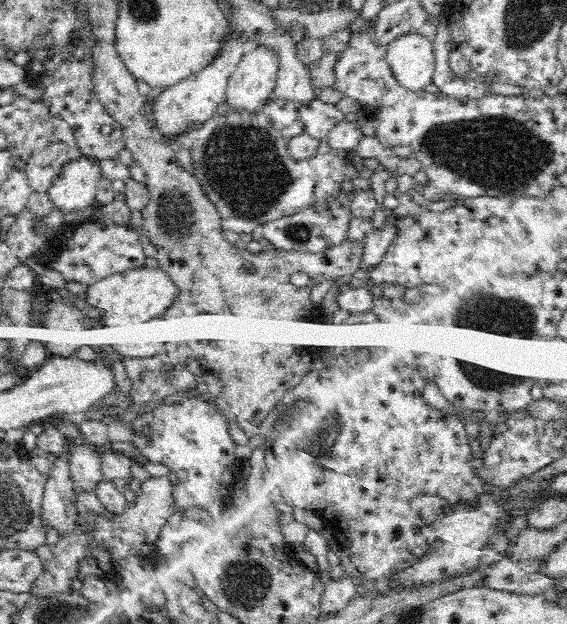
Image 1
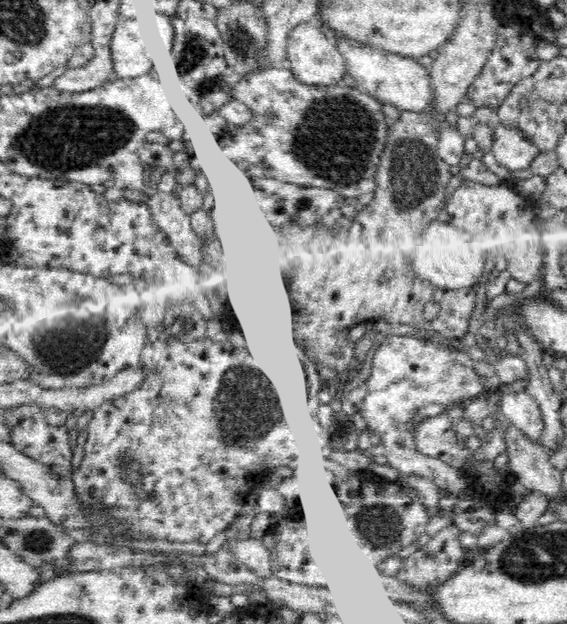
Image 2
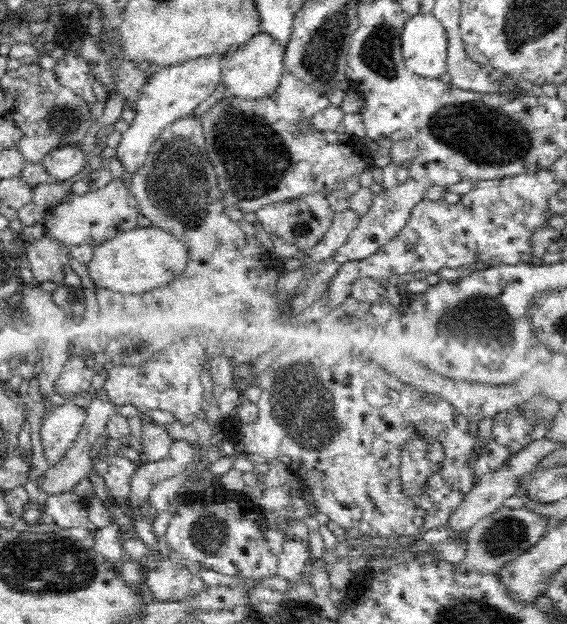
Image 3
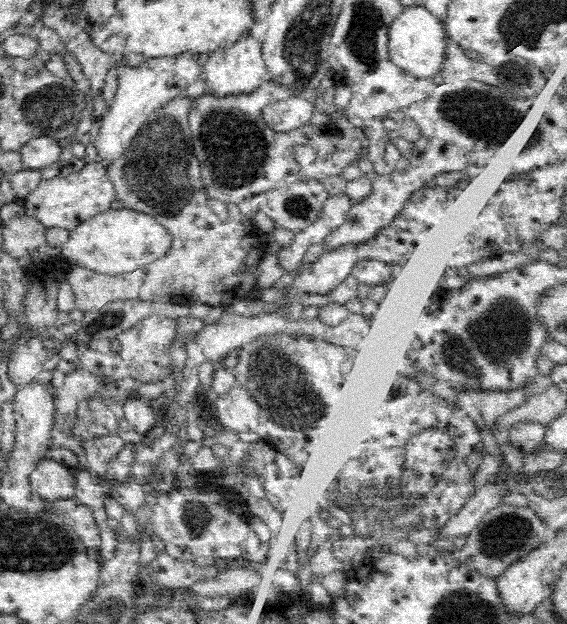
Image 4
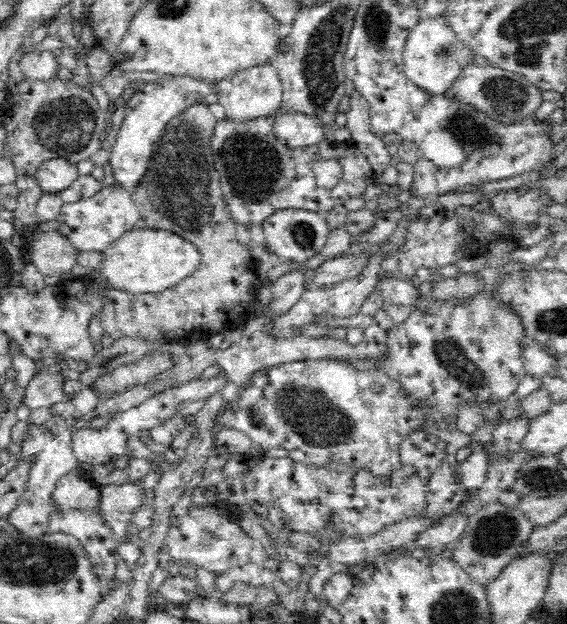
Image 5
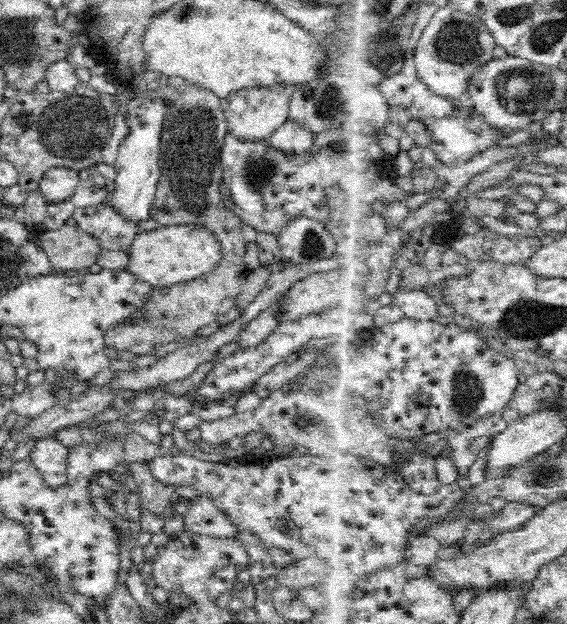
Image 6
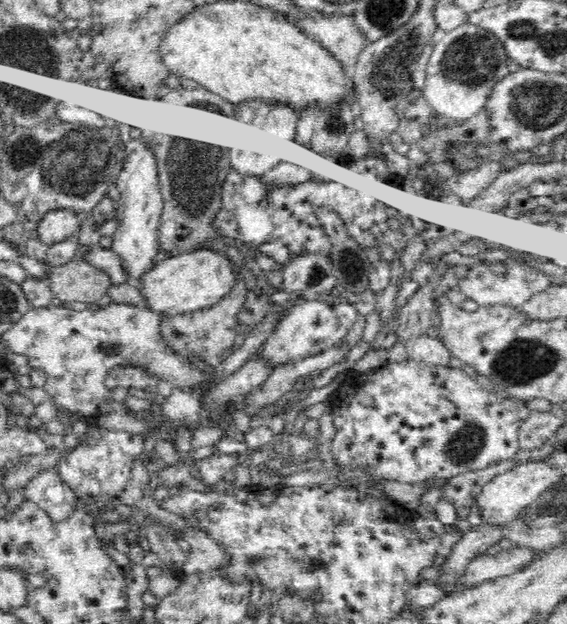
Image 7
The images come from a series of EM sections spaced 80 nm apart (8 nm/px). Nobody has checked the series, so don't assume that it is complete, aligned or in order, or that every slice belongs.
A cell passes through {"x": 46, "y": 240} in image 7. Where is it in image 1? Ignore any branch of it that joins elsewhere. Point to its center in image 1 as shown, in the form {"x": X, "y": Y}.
{"x": 74, "y": 191}

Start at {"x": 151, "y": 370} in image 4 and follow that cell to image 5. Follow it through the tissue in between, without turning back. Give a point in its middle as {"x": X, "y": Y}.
{"x": 128, "y": 376}

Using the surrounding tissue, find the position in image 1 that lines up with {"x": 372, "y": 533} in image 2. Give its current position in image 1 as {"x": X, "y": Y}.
{"x": 251, "y": 593}

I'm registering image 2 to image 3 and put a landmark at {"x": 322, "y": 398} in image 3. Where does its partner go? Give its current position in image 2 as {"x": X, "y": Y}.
{"x": 224, "y": 406}

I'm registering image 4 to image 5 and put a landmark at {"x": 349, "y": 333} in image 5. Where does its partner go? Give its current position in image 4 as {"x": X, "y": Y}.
{"x": 325, "y": 314}

